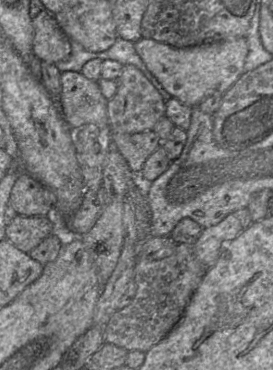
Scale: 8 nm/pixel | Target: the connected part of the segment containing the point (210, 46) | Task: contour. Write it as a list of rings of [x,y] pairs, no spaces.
[[[142,37],[134,43],[134,48],[147,69],[172,98],[189,107],[198,106],[203,99],[213,94],[224,94],[244,73],[248,53],[245,37],[228,38],[184,48],[176,48]]]

